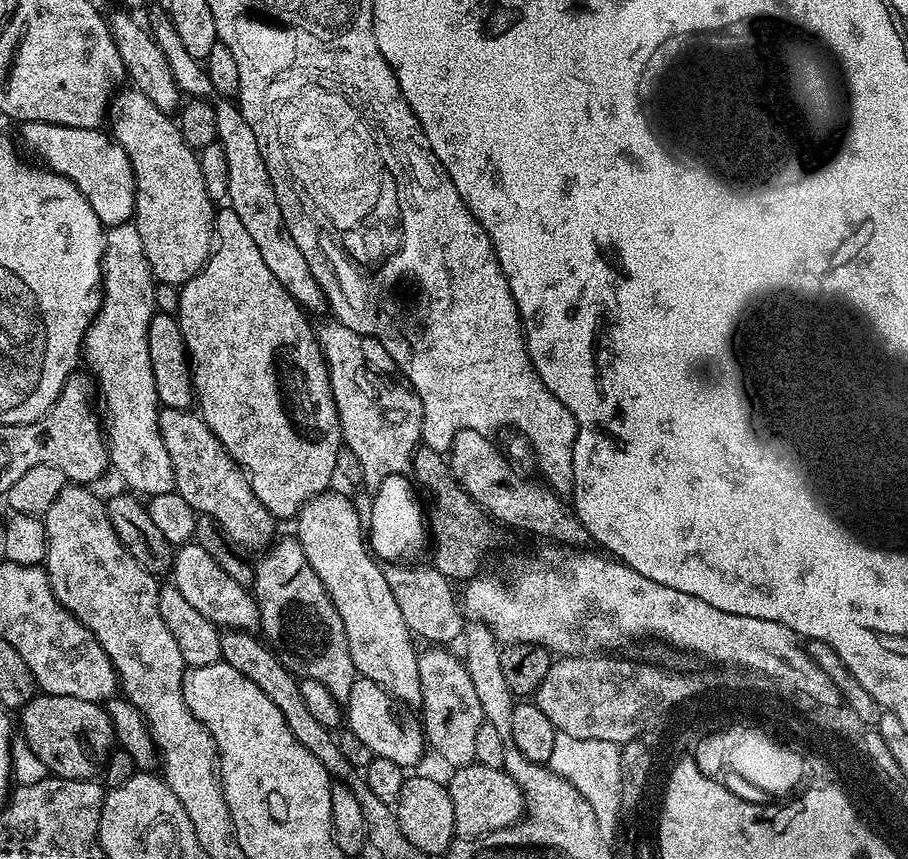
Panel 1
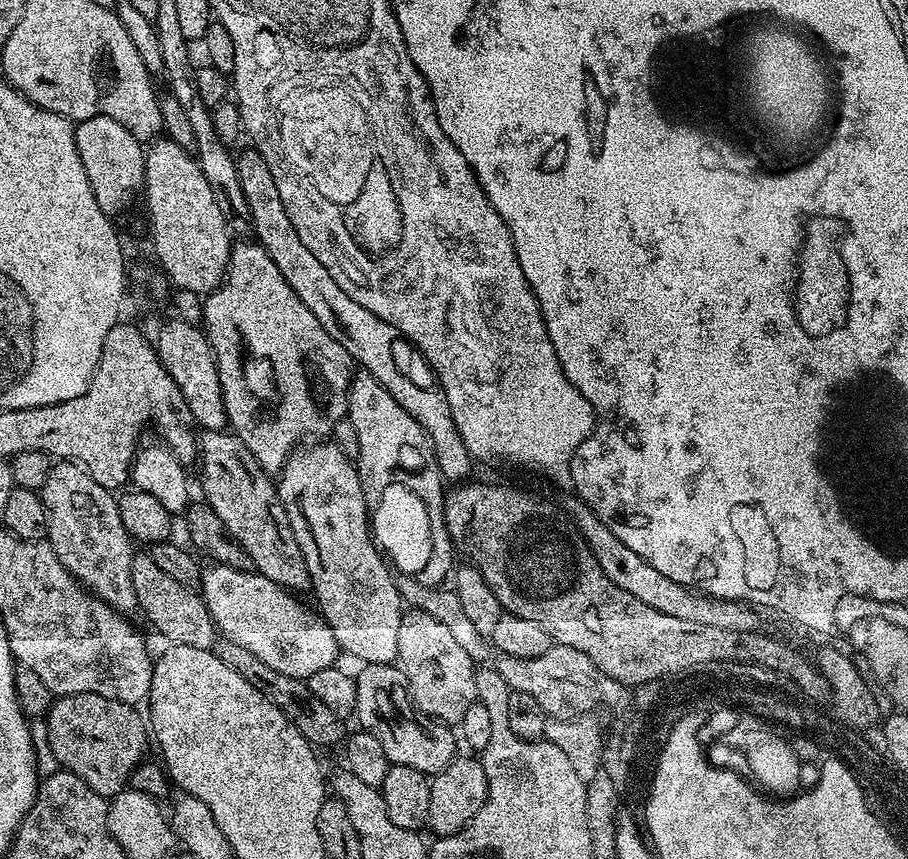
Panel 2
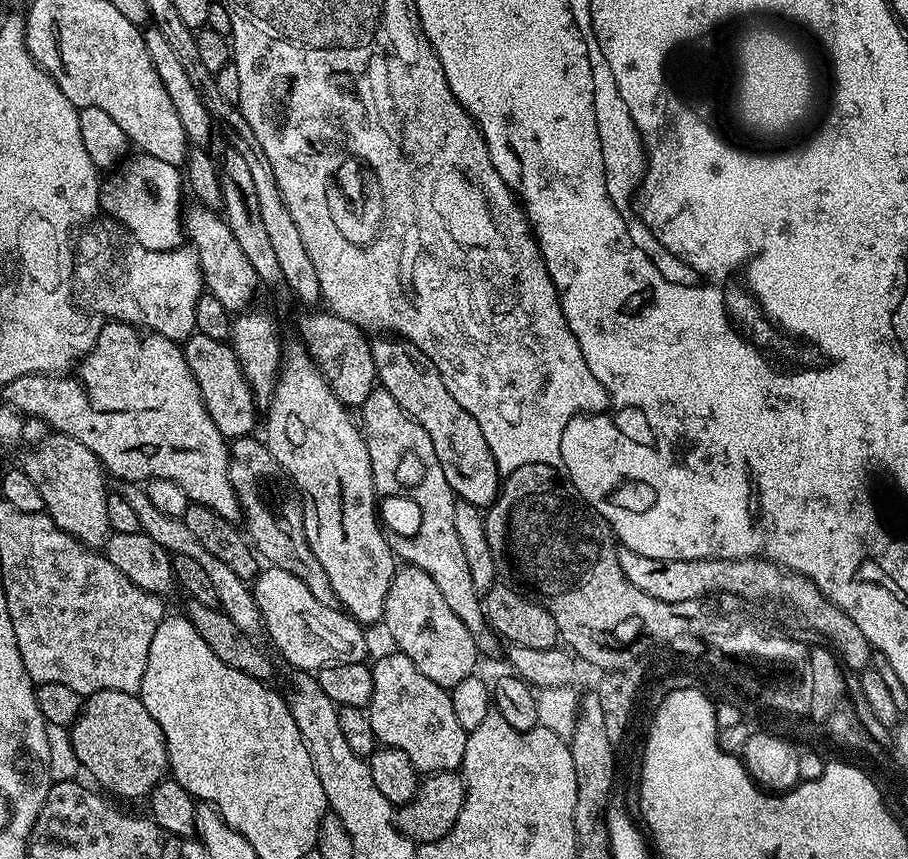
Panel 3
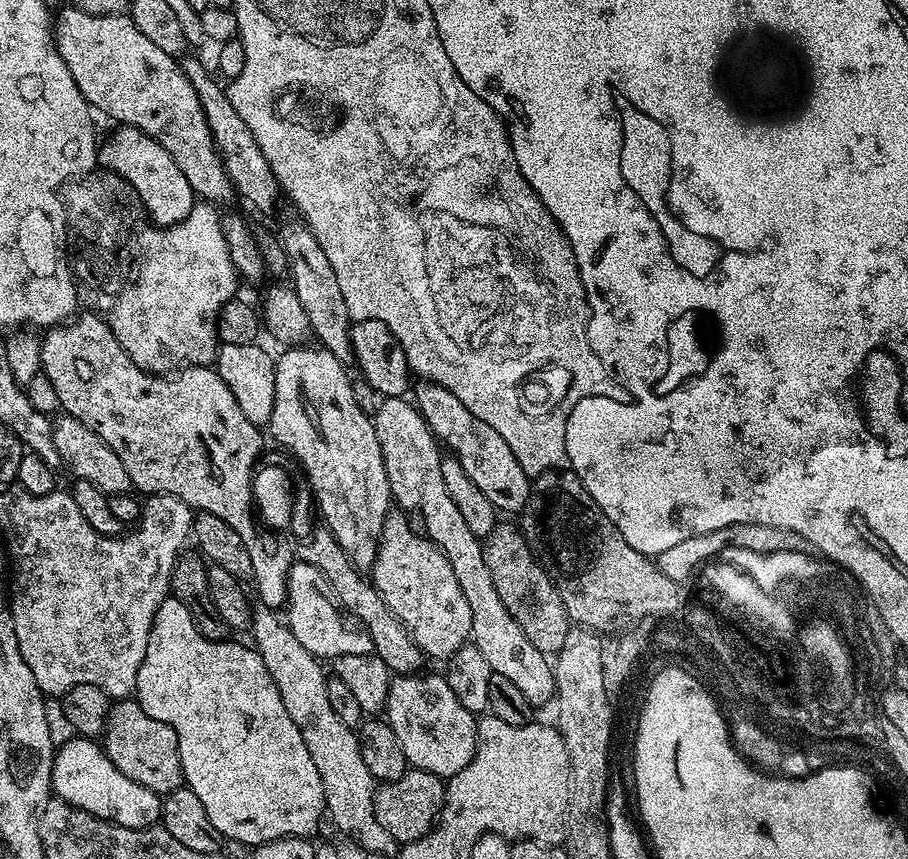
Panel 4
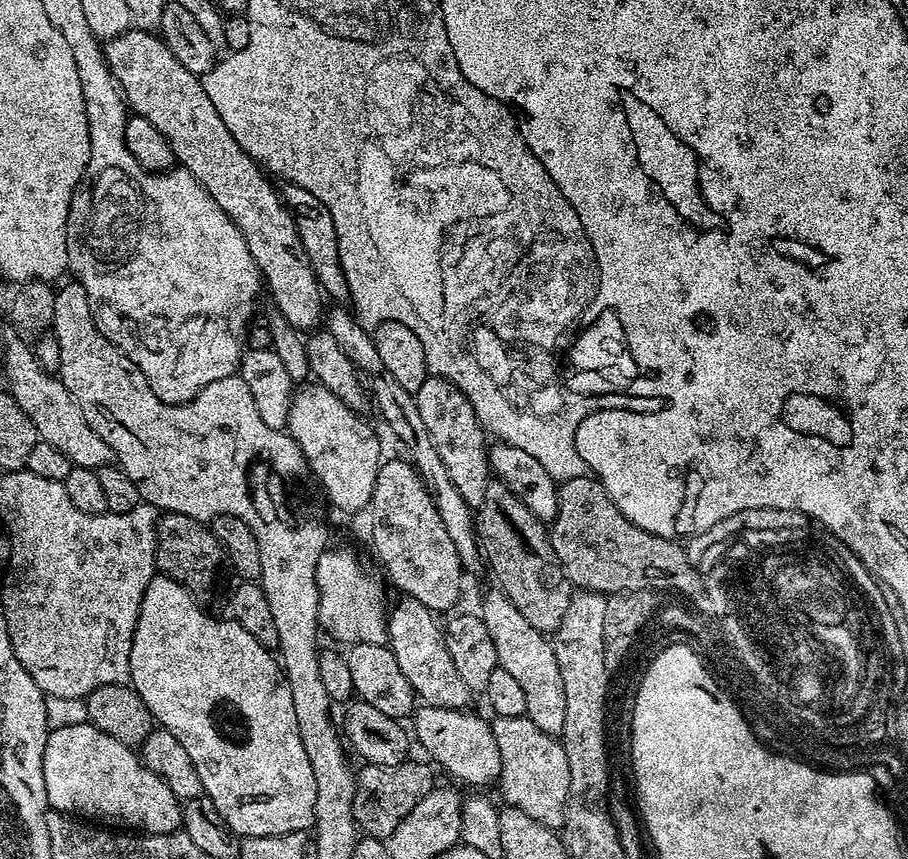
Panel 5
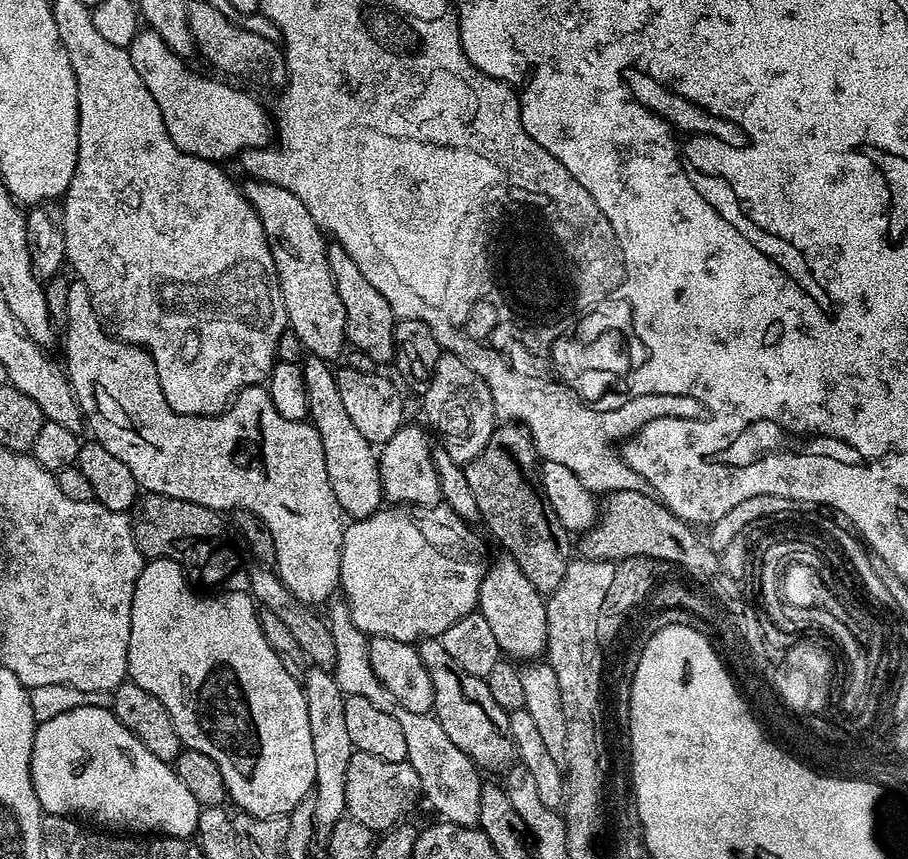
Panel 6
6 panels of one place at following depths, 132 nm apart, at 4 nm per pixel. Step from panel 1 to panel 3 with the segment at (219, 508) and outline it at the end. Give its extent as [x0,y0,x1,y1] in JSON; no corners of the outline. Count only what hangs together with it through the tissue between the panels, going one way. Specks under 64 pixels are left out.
[228,435,338,608]

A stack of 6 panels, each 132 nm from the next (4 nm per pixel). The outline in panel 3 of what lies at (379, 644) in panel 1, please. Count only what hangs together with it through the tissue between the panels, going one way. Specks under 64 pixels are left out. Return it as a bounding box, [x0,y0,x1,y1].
[266,343,398,626]

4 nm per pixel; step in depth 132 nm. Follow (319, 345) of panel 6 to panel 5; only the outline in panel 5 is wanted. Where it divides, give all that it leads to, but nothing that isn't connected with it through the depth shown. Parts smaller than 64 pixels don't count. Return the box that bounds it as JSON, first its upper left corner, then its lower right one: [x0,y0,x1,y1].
[103,30,326,330]

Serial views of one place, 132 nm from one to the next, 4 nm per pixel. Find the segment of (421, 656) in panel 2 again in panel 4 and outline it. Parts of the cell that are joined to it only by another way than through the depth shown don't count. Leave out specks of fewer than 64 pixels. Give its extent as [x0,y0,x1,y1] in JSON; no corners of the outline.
[370,510,472,662]

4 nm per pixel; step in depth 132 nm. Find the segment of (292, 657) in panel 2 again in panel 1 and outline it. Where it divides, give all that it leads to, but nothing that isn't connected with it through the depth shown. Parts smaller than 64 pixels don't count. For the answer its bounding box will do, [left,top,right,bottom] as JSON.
[170,542,260,630]

